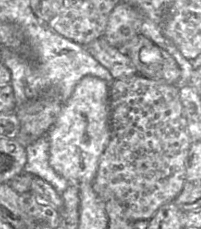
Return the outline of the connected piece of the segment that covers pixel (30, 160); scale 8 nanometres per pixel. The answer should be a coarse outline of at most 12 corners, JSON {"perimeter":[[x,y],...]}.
{"perimeter":[[49,138],[26,148],[24,172],[45,180],[61,195],[69,182],[49,164]]}

